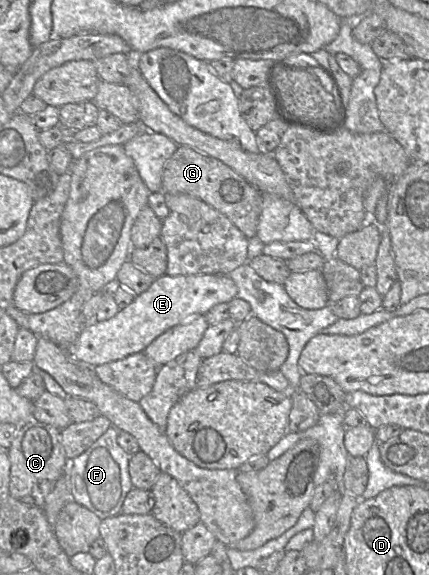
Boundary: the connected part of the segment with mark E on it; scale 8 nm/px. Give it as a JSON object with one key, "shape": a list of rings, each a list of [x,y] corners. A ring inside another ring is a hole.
{"shape":[[[161,275],[114,317],[106,321],[87,323],[77,340],[68,348],[68,353],[85,366],[95,367],[143,352],[152,341],[168,329],[193,316],[205,315],[219,303],[230,302],[237,297],[237,293],[238,287],[228,275]]]}

